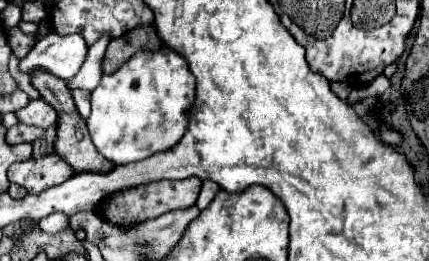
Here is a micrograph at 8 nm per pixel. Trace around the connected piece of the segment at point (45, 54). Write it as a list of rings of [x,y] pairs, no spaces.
[[[50,33],[40,41],[36,41],[36,45],[28,51],[28,55],[20,59],[18,69],[28,75],[34,73],[36,69],[44,69],[54,77],[70,79],[84,63],[86,53],[88,47],[80,35],[62,37]]]

